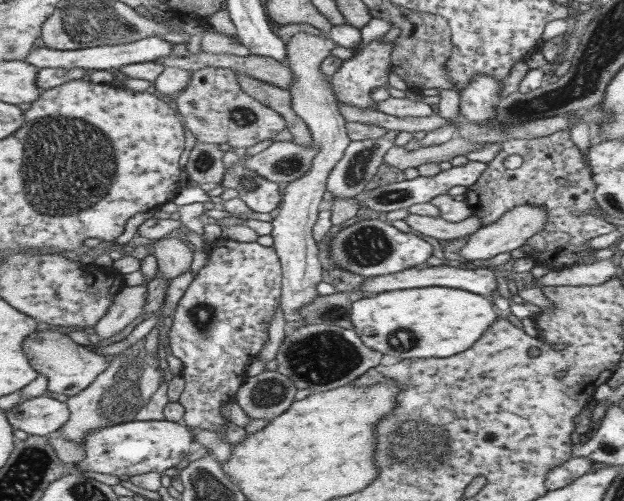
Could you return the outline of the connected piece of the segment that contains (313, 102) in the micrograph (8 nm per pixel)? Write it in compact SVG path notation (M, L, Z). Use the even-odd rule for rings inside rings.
M305 32L293 35L286 44L288 66L289 70L293 72L293 83L291 83L291 88L289 88L291 94L291 108L293 108L293 111L298 114L298 117L300 117L309 128L312 136L312 143L320 148L317 156L313 159L309 172L297 180L289 182L287 188L285 188L285 194L283 194L282 197L283 203L277 209L277 217L272 220L273 228L271 236L274 238L273 247L276 250L282 266L282 295L280 298L280 306L286 320L286 330L289 333L293 332L293 329L297 330L298 328L303 328L305 325L309 325L306 324L306 319L301 315L301 312L305 311L305 306L313 302L313 299L319 295L317 292L317 284L322 281L321 276L323 276L323 268L317 257L318 249L317 242L314 239L313 227L318 219L319 211L324 206L323 196L325 196L328 176L331 174L333 168L335 168L335 165L343 158L345 149L352 142L347 133L348 122L345 121L345 118L343 118L339 112L339 106L337 105L337 100L329 80L321 73L321 65L325 58L330 56L331 50L337 46L338 44L330 38L322 38Z

